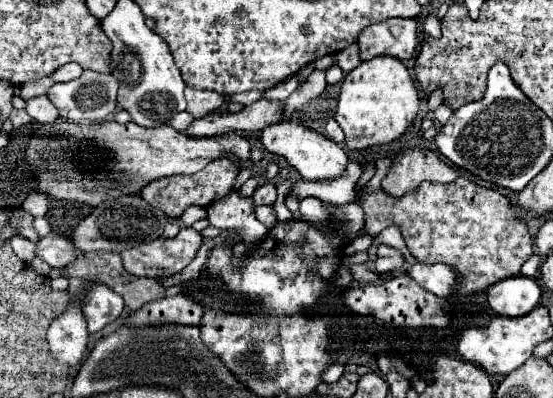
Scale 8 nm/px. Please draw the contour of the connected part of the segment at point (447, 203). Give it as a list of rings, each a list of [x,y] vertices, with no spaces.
[[[463,176],[449,184],[421,182],[417,190],[401,198],[389,196],[383,190],[371,192],[357,186],[355,202],[359,202],[365,212],[365,234],[377,236],[383,228],[395,224],[415,260],[423,264],[441,262],[461,274],[465,282],[459,284],[459,290],[450,299],[453,305],[477,290],[487,290],[495,282],[517,276],[521,264],[533,254],[533,240],[517,214],[519,210],[497,190],[479,186]]]

